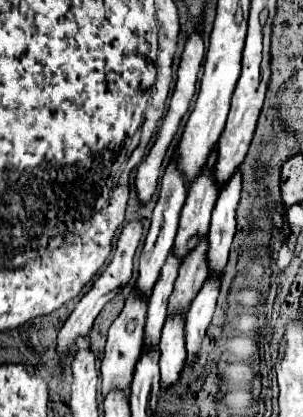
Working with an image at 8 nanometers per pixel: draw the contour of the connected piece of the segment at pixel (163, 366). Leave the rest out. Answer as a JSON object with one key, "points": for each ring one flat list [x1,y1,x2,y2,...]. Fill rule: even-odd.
{"points":[[171,317,165,321,161,335,161,357,159,357,159,373,161,373,161,391,171,387,175,379,179,379,179,371,183,371,185,363,185,339,183,339,183,317]]}

